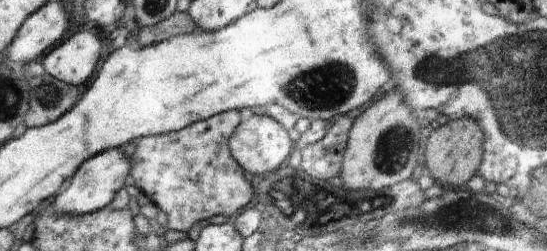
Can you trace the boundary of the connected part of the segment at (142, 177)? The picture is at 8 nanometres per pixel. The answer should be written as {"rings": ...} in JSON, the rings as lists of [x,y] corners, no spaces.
{"rings":[[[228,111],[222,115],[214,115],[206,121],[194,123],[178,133],[138,139],[138,157],[130,157],[133,165],[130,183],[139,187],[149,201],[157,204],[166,213],[168,229],[188,232],[194,223],[205,224],[212,220],[234,217],[237,211],[244,209],[245,205],[255,204],[255,199],[252,199],[255,197],[254,187],[244,178],[243,167],[238,167],[239,163],[230,157],[230,149],[228,149],[228,139],[238,123],[240,123],[240,113]]]}

